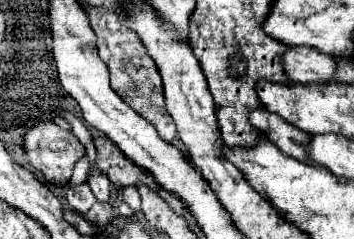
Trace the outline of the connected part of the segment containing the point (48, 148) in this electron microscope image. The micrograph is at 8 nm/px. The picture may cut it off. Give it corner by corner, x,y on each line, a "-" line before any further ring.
38,123
24,137
28,161
40,169
50,183
68,183
74,163
86,155
72,131
64,131
54,123

